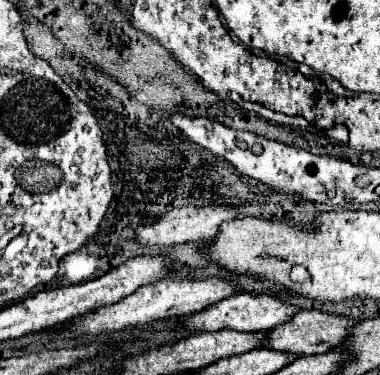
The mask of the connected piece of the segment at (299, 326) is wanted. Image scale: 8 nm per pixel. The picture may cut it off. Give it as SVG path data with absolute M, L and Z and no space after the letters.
M299 310L291 320L265 330L267 338L263 340L263 348L287 352L287 354L295 354L295 356L325 354L325 352L331 352L335 346L339 346L339 342L343 342L343 334L347 334L347 330L351 326L355 326L355 322L349 318L331 316L331 314L319 312L319 310L309 310L309 312Z

